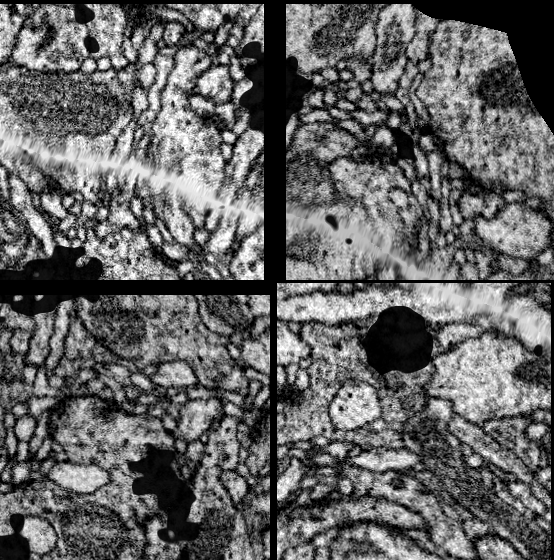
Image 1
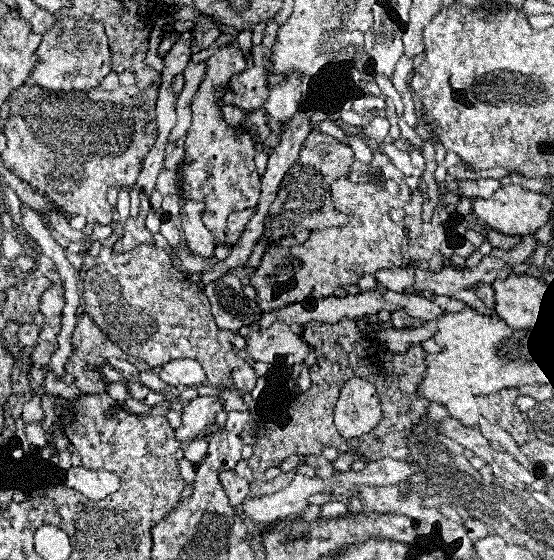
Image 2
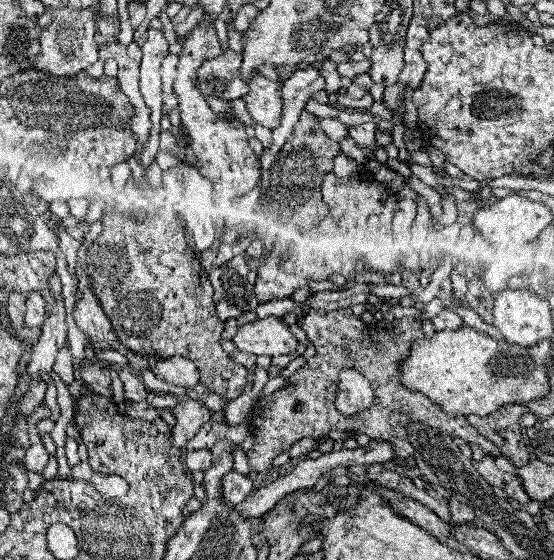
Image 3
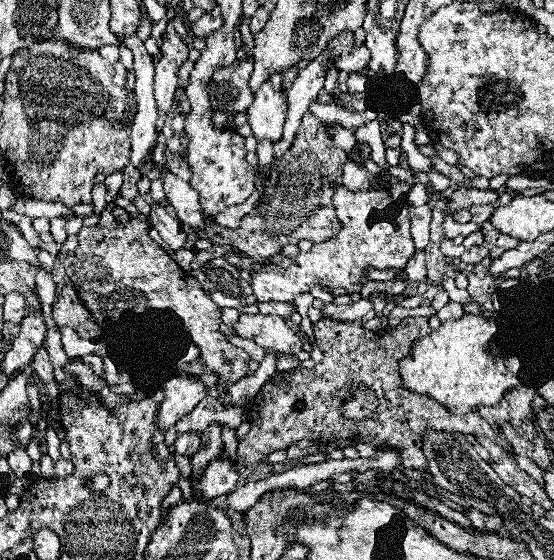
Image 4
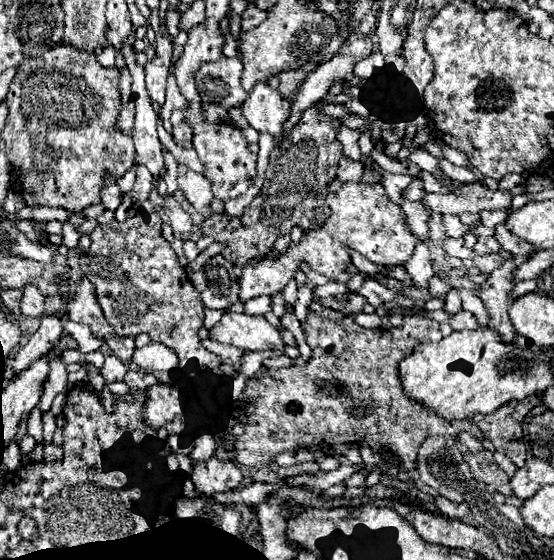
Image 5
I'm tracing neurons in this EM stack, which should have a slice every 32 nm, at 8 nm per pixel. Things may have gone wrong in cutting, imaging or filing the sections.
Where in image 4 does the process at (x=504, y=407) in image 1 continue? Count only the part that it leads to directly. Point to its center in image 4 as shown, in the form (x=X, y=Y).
(x=458, y=362)

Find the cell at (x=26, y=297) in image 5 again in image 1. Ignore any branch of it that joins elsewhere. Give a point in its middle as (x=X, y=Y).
(x=21, y=340)

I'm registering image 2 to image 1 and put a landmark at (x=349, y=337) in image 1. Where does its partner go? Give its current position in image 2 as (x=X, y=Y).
(x=348, y=333)

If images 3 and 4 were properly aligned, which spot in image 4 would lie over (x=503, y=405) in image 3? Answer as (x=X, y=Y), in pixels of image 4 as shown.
(x=509, y=390)

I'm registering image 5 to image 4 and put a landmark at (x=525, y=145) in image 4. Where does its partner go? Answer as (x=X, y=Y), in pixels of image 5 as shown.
(x=530, y=146)

